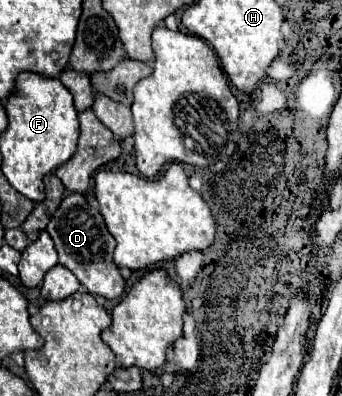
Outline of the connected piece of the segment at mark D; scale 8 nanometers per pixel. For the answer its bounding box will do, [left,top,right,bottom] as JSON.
[47,192,125,300]

